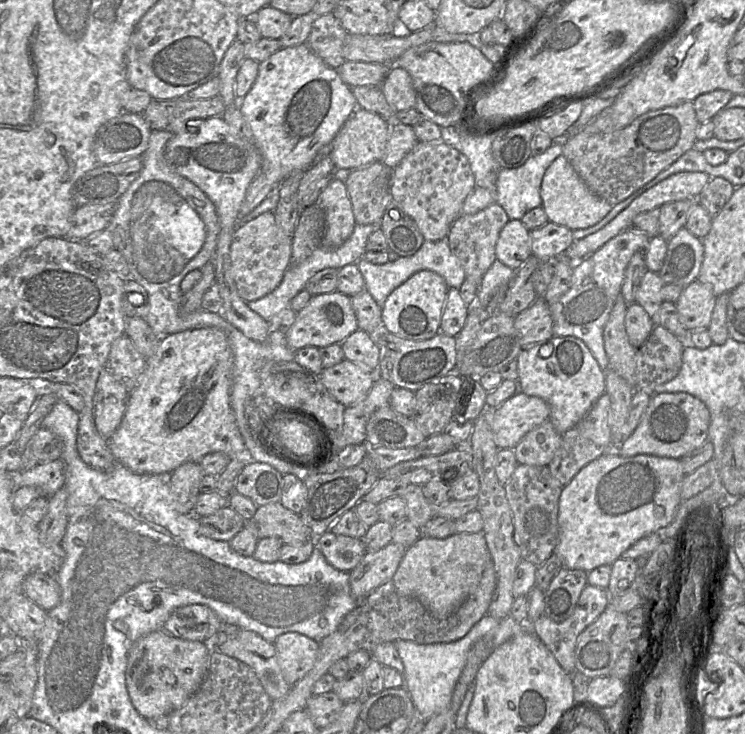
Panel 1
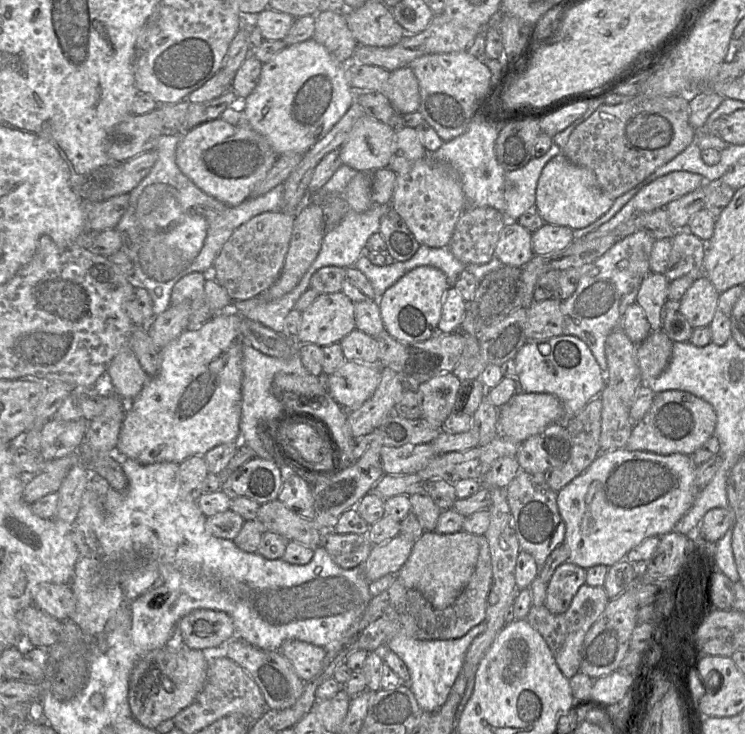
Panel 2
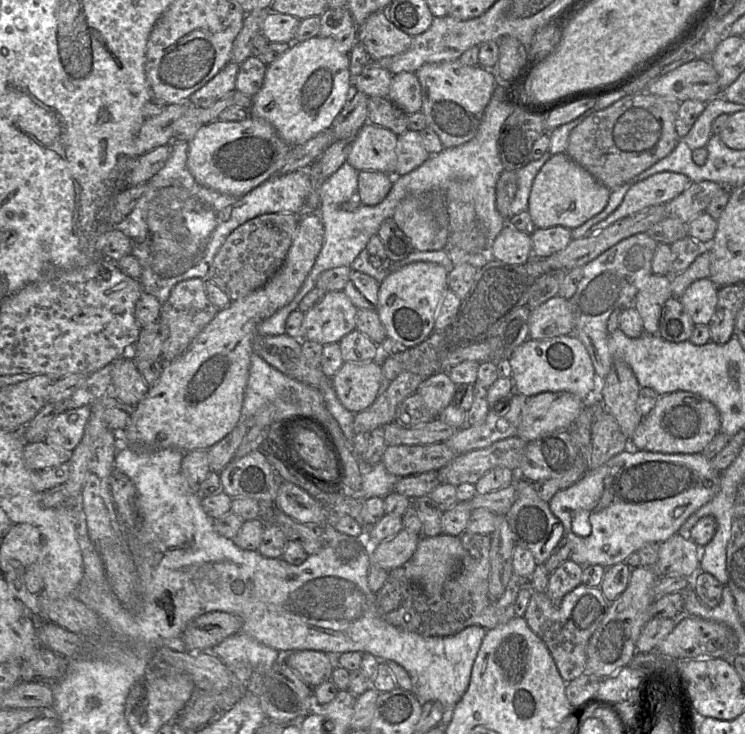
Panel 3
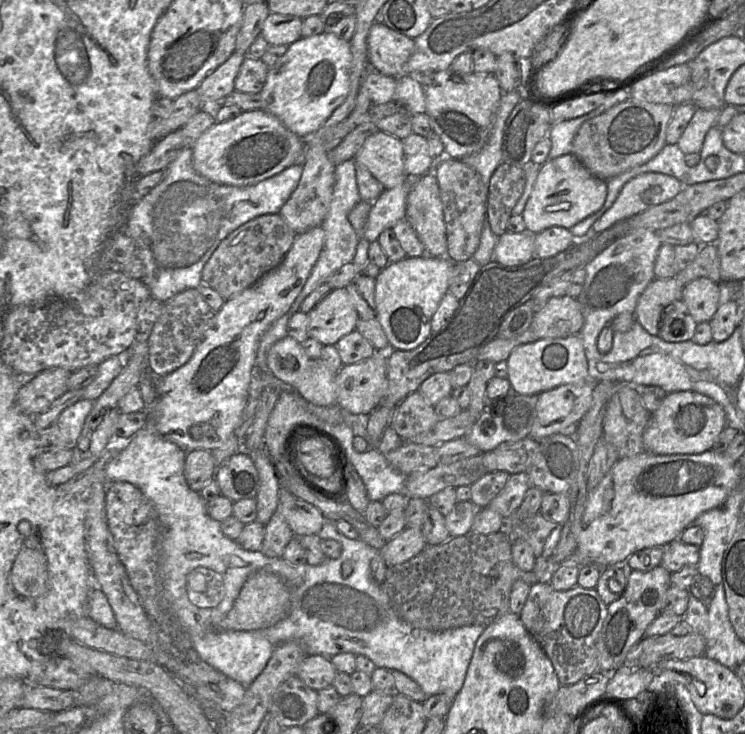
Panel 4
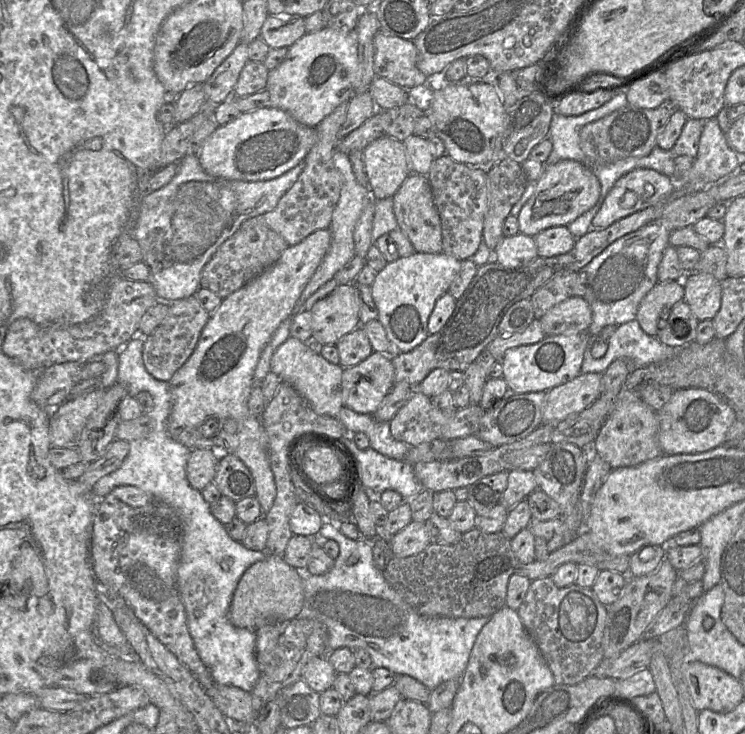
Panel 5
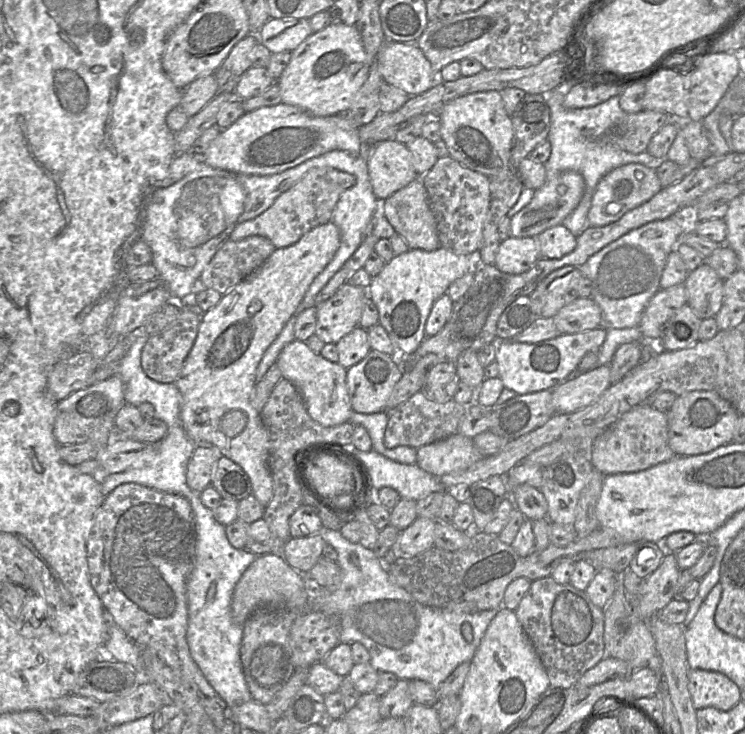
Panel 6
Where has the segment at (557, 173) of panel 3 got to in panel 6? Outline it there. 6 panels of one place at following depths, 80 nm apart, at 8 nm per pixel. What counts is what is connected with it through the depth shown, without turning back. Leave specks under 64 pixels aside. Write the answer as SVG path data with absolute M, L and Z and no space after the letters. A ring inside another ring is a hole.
M573 170L564 171L554 178L549 178L543 186L535 190L530 203L511 218L511 237L536 237L563 220L579 205L585 191L583 176Z

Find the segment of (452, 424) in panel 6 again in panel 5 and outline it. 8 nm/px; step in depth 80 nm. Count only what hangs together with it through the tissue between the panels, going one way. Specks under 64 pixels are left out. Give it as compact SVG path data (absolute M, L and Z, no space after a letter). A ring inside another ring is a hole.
M414 389L409 400L391 419L390 431L396 440L406 442L411 446L417 446L441 438L443 428L452 420L454 415L455 411L442 411L432 404L430 397L418 389Z

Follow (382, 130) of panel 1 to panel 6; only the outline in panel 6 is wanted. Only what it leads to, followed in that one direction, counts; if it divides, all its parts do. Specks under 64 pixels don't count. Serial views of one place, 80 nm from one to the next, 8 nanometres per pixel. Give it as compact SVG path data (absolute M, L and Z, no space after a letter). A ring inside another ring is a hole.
M394 139L370 148L368 172L380 203L419 178L407 146Z

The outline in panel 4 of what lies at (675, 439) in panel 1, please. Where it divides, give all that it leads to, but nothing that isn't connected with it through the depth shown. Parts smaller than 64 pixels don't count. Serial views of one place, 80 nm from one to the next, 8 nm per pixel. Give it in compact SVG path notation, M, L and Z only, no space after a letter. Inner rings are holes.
M694 391L672 392L668 393L660 407L651 413L643 432L643 444L645 451L653 454L700 454L712 449L726 426L726 413L723 407L712 398Z

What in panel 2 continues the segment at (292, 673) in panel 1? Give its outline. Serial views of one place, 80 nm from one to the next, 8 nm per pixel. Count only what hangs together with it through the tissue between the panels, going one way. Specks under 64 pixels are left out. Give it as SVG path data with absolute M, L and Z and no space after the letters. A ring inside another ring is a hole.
M286 640L278 650L291 663L298 677L308 682L324 667L326 649L300 640Z

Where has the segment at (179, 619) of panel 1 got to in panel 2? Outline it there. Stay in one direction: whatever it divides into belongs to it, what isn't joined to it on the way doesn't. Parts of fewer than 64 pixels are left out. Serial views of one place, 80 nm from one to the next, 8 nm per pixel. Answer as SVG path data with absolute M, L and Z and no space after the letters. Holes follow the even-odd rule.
M197 609L180 619L176 635L190 649L209 650L234 638L235 629L231 617L225 612Z

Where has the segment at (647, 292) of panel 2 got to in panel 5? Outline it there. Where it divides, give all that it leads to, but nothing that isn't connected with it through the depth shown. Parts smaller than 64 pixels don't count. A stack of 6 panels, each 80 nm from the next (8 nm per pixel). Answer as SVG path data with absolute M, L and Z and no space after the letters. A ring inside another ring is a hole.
M682 280L657 282L638 307L636 319L649 336L658 334L658 321L675 303L684 300Z

